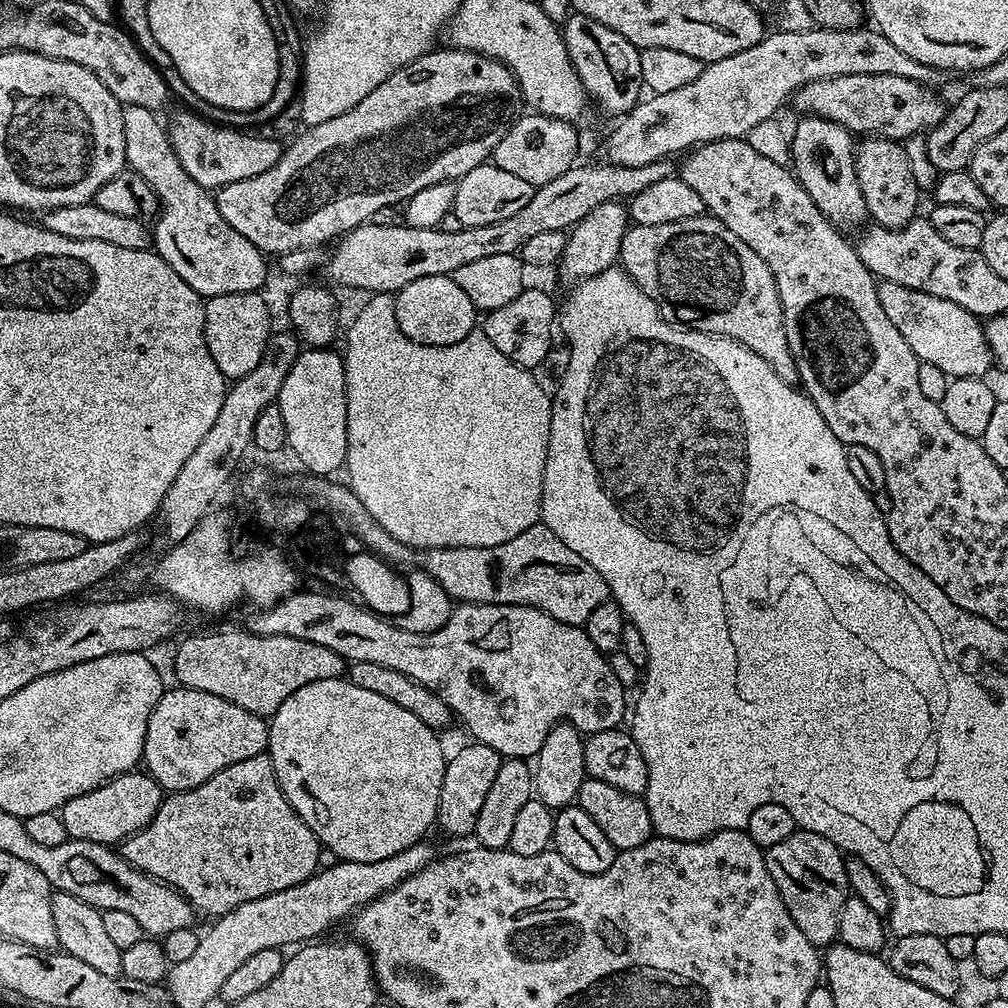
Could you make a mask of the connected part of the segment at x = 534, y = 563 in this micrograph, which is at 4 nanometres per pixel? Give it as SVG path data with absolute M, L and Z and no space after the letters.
M542 522L502 546L426 548L415 553L415 567L430 574L453 601L465 604L521 604L542 610L558 622L584 626L598 606L610 600L602 574L570 550Z

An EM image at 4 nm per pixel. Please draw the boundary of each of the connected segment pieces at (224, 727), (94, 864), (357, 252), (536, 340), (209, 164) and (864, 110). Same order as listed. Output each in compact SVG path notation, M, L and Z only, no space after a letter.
M183 686L175 687L169 687L165 691L158 706L154 706L150 714L142 761L148 775L158 781L165 793L185 792L197 788L202 786L202 782L214 778L214 774L226 770L226 766L234 766L234 762L265 755L268 747L268 720L265 717L250 714L250 710L242 710L242 706L234 706L234 702L218 698L218 694L206 694L202 690Z
M80 840L80 884L90 884L90 907L102 913L122 910L130 914L139 923L145 937L172 936L192 924L194 909L186 897L170 885L132 868L115 847Z
M671 159L650 162L646 166L618 166L607 162L600 164L584 164L573 166L566 170L566 174L558 174L554 182L546 182L539 185L533 191L532 197L526 206L510 218L504 218L500 222L493 222L488 226L470 226L450 233L441 228L411 228L407 222L400 224L376 224L380 222L369 222L352 228L339 237L336 249L326 260L328 276L336 284L344 288L361 288L364 294L375 294L378 292L397 293L405 288L410 282L418 278L430 278L431 276L451 276L458 266L467 266L469 262L475 262L482 258L491 258L493 254L517 254L521 251L524 243L537 233L547 231L571 230L594 206L602 206L602 202L618 200L627 201L629 198L642 194L646 186L654 186L654 182L662 182L662 178L673 175L674 164Z
M528 286L514 298L514 302L506 302L506 306L498 306L498 310L487 313L482 320L482 331L502 354L506 354L506 358L510 358L510 362L536 370L552 348L552 324L554 328L557 320L558 304L542 289Z
M195 111L192 112L174 113L166 127L174 154L178 154L178 162L182 162L182 170L186 170L186 174L190 174L198 186L215 190L230 182L242 182L242 178L266 174L266 170L278 162L282 151L282 144L278 141L268 136L255 136L252 130L214 124Z
M848 74L818 79L799 88L794 105L801 115L836 121L853 134L862 132L900 142L940 124L948 108L933 92L931 87L892 74Z

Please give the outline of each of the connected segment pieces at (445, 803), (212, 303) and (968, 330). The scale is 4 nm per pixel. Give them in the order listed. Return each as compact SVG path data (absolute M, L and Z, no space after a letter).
M468 742L465 748L447 757L442 778L442 794L438 802L438 828L448 836L471 837L476 830L478 810L482 810L482 801L490 791L490 785L498 774L502 757L493 748L485 744Z
M257 292L209 297L204 306L204 333L210 356L225 379L235 382L254 370L265 352L272 333L270 310L263 295Z
M889 280L879 281L878 302L921 363L938 366L949 378L989 375L988 367L993 367L994 361L981 317L962 310L958 302L946 302L946 298L934 298L934 294Z

